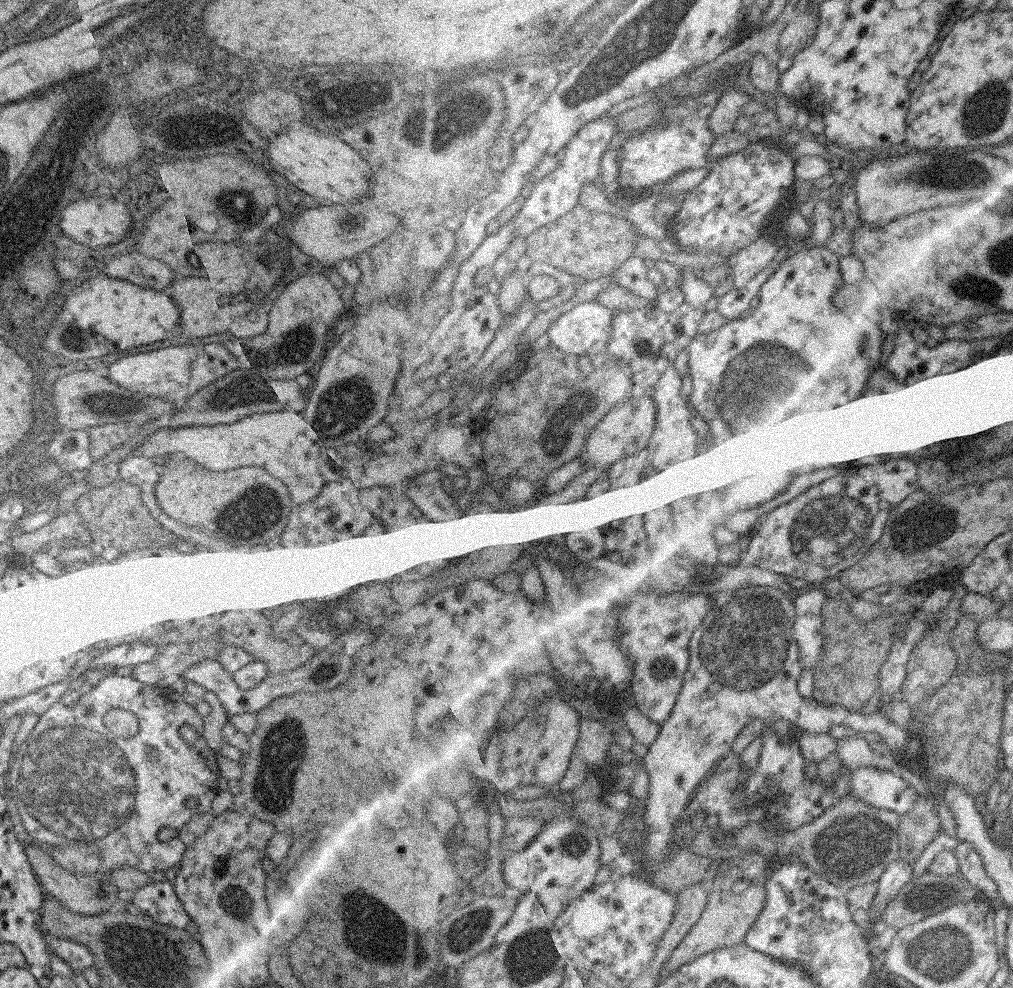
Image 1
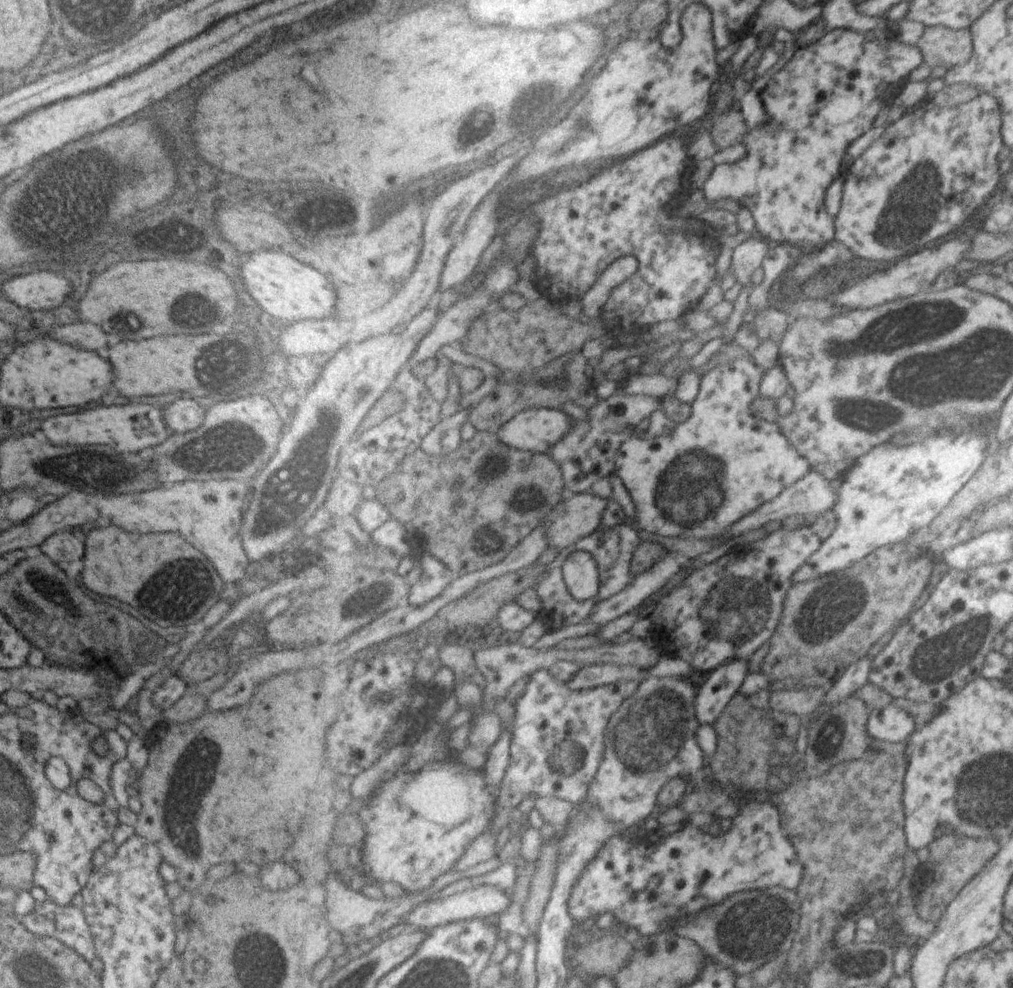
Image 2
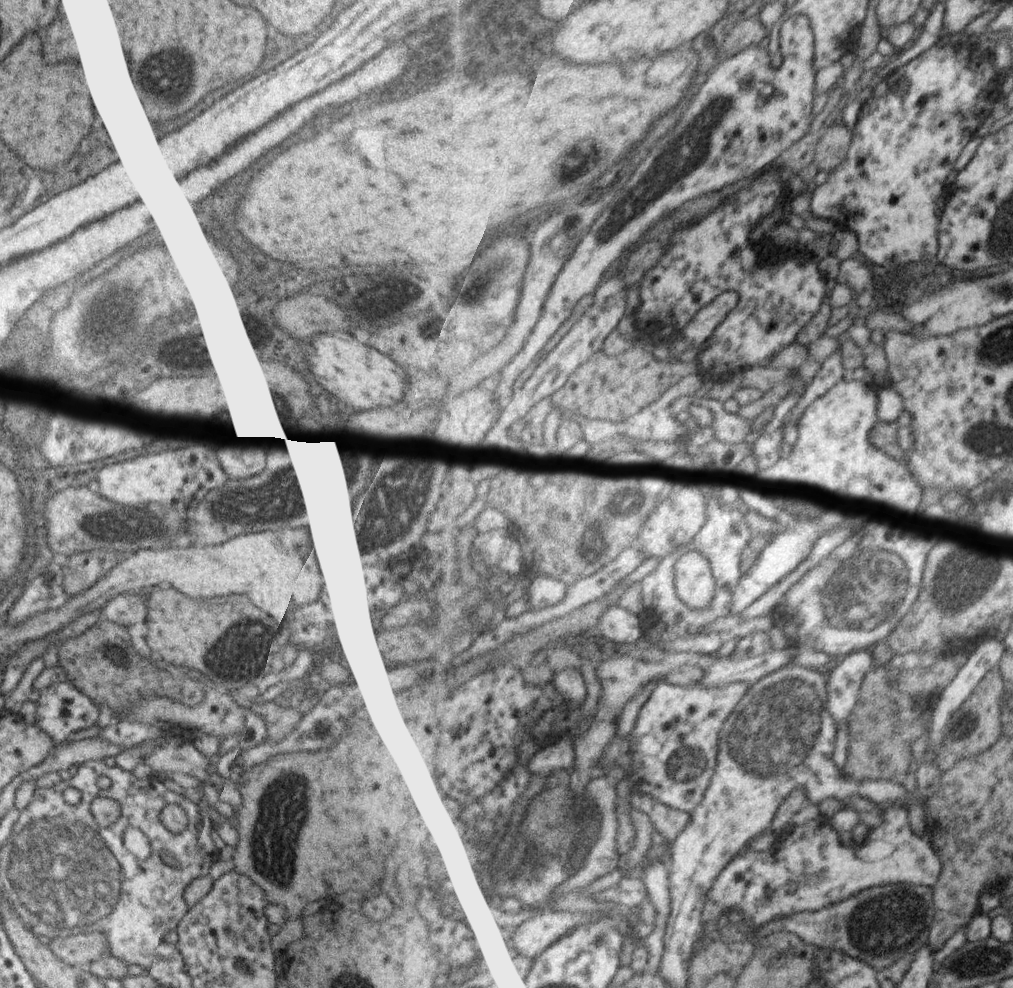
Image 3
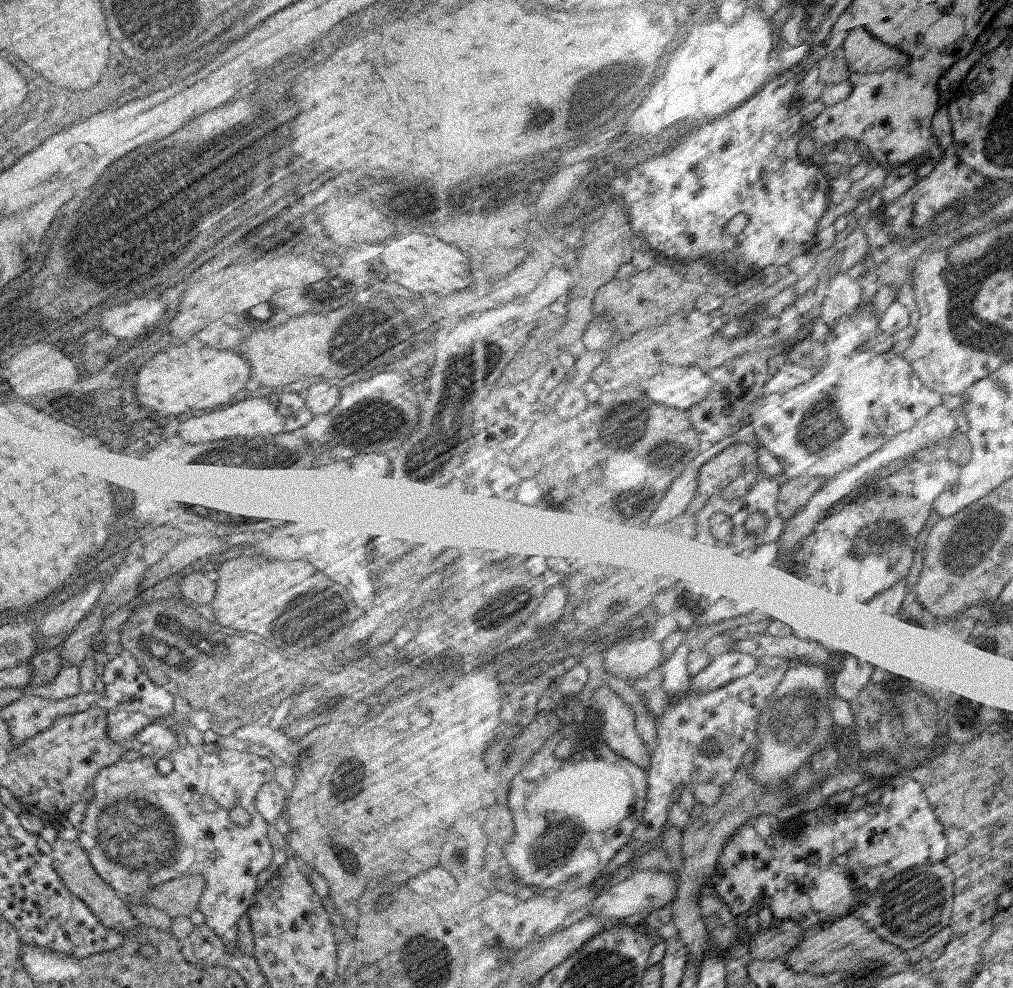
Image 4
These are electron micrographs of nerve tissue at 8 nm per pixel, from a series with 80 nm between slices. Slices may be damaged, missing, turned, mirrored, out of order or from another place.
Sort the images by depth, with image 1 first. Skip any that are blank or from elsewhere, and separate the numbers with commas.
1, 3, 2, 4

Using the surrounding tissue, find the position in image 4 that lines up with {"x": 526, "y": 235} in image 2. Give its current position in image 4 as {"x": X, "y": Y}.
{"x": 637, "y": 204}

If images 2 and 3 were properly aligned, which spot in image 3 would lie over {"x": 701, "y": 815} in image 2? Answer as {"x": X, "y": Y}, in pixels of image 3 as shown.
{"x": 828, "y": 814}

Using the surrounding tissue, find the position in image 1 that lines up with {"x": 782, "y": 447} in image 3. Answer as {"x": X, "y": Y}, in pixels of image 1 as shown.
{"x": 744, "y": 307}

